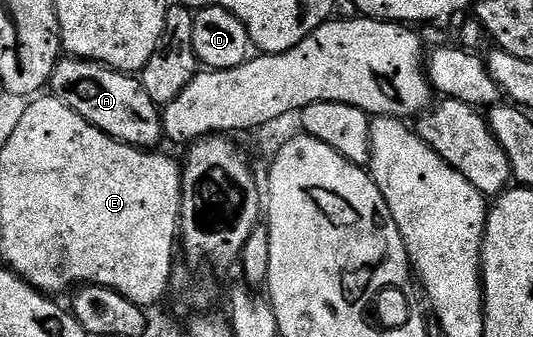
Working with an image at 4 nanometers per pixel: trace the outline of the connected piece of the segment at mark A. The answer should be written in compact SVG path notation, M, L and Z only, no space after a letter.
M63 58L53 70L49 88L61 103L69 106L69 110L81 114L85 122L97 126L97 130L121 144L155 150L162 145L159 143L164 143L160 105L155 104L149 94L145 94L142 79L134 75L106 68L96 60Z

